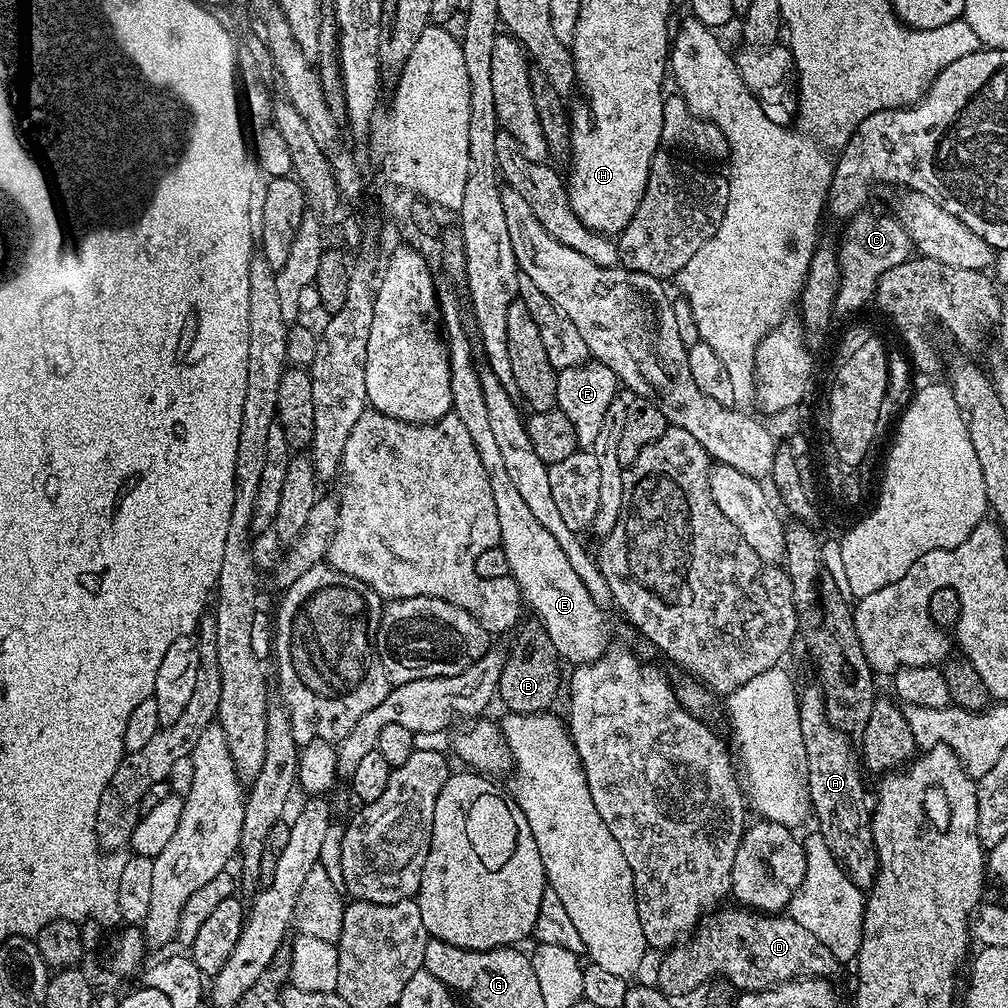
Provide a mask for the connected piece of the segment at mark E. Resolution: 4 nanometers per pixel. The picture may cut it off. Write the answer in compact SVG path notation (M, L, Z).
M444 291L439 293L438 308L446 329L452 406L455 415L466 426L478 450L478 458L482 458L482 466L488 475L490 490L494 494L494 510L498 510L499 547L503 548L506 558L510 558L510 575L520 588L523 603L532 607L533 614L537 616L533 617L546 630L550 642L554 642L554 650L561 661L568 663L569 660L569 665L575 666L599 660L610 647L604 612L596 605L599 604L597 597L592 596L590 590L586 590L582 578L578 578L570 558L566 558L566 550L562 550L554 534L550 534L550 530L546 530L538 522L538 518L530 514L530 506L526 506L526 501L518 495L514 482L510 482L510 474L506 474L505 462L486 418L486 402L482 399L478 364L472 361L472 344L464 333L460 308L456 305L455 298Z

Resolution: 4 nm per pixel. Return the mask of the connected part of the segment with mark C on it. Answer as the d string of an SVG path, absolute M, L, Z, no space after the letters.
M861 210L847 217L844 233L838 243L838 263L840 265L840 288L836 291L835 311L856 312L864 303L876 295L876 286L886 270L894 270L913 255L912 240L906 234L895 215L879 216L876 212Z

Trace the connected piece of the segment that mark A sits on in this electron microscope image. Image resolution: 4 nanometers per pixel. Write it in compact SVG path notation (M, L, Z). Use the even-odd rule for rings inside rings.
M812 684L812 686L808 686L805 689L802 688L801 692L799 693L799 720L800 720L800 734L803 740L803 746L805 748L805 756L804 756L804 773L805 773L805 785L806 785L806 795L809 799L809 805L815 820L818 822L816 825L817 831L820 833L820 836L826 842L827 846L830 848L831 853L834 854L836 860L841 861L841 864L844 867L844 872L851 878L851 881L854 882L856 886L858 886L861 891L869 891L872 887L873 882L876 880L877 870L879 868L879 864L877 862L877 850L874 846L873 840L873 832L872 832L872 825L871 825L871 807L868 801L866 802L866 794L864 792L864 784L862 782L862 778L860 776L860 772L858 770L858 766L860 767L858 756L856 756L852 750L852 746L849 742L851 740L847 733L839 731L834 725L830 722L829 718L826 717L825 712L825 700L824 700L824 693L819 688L819 685Z

